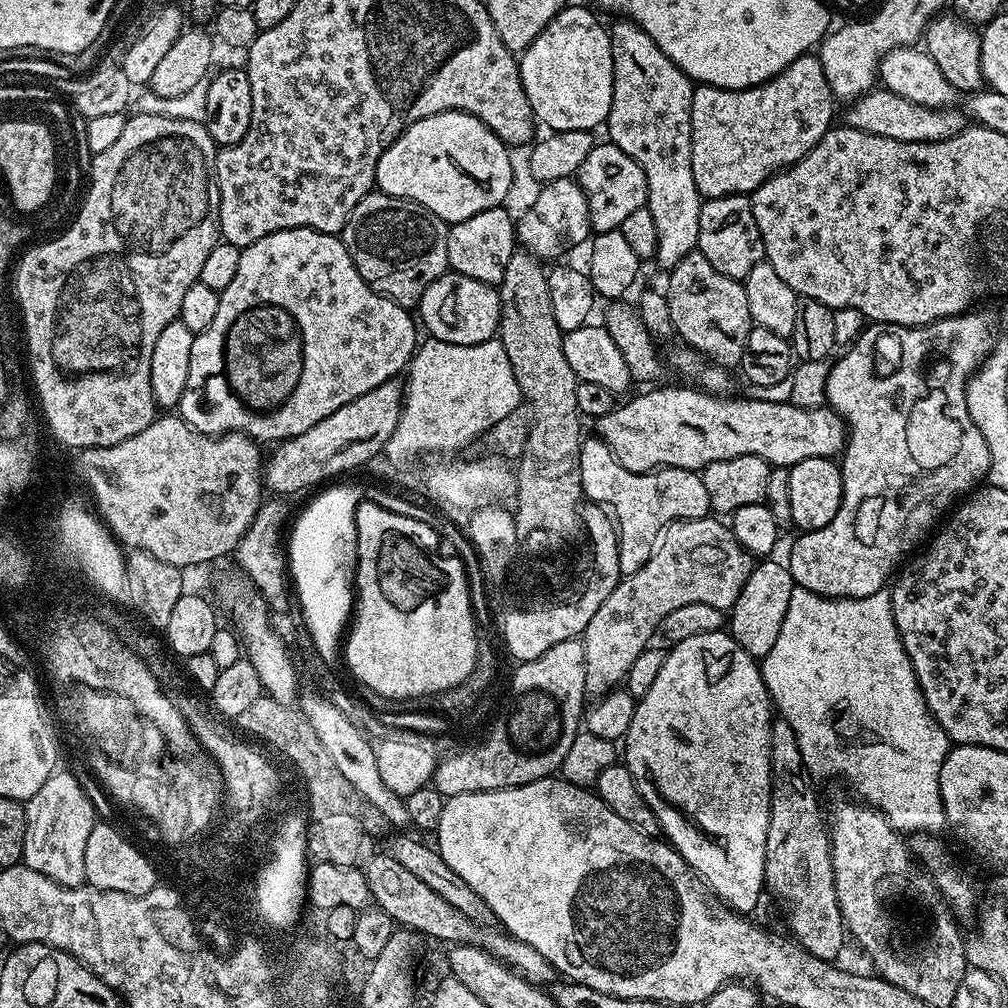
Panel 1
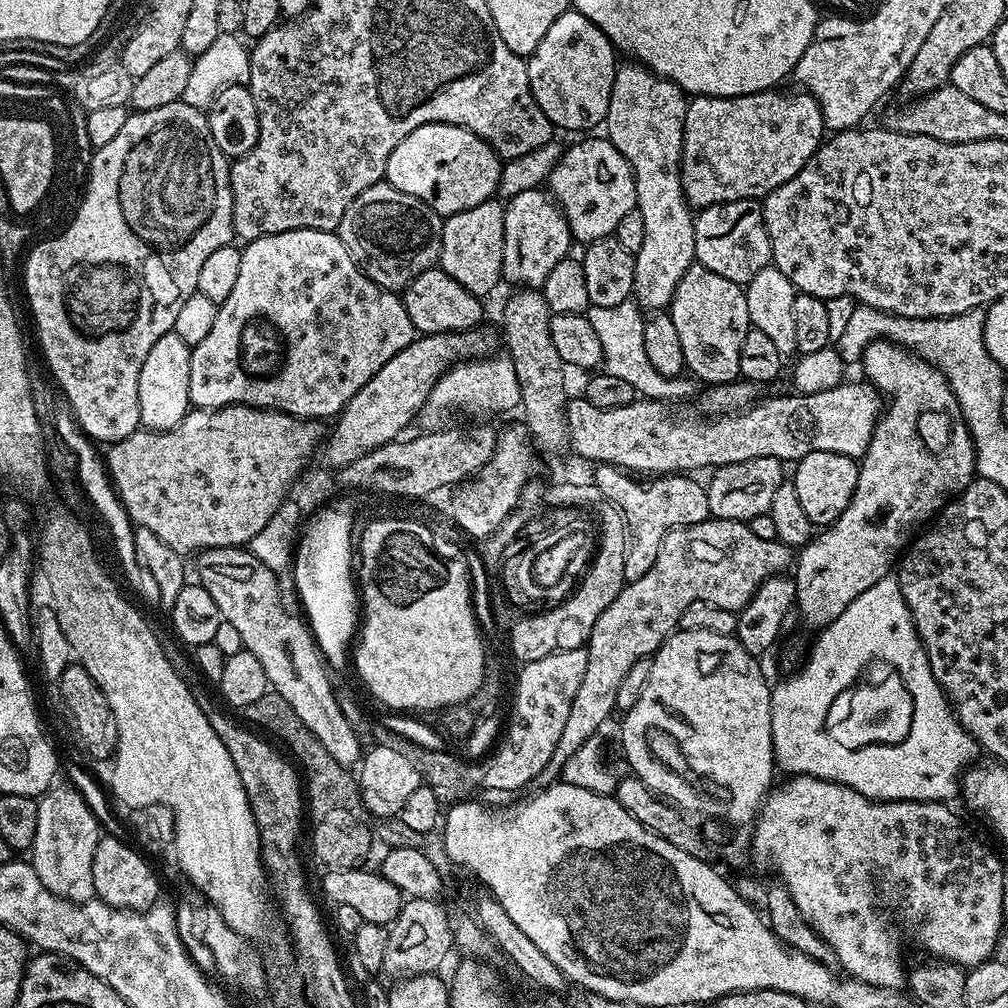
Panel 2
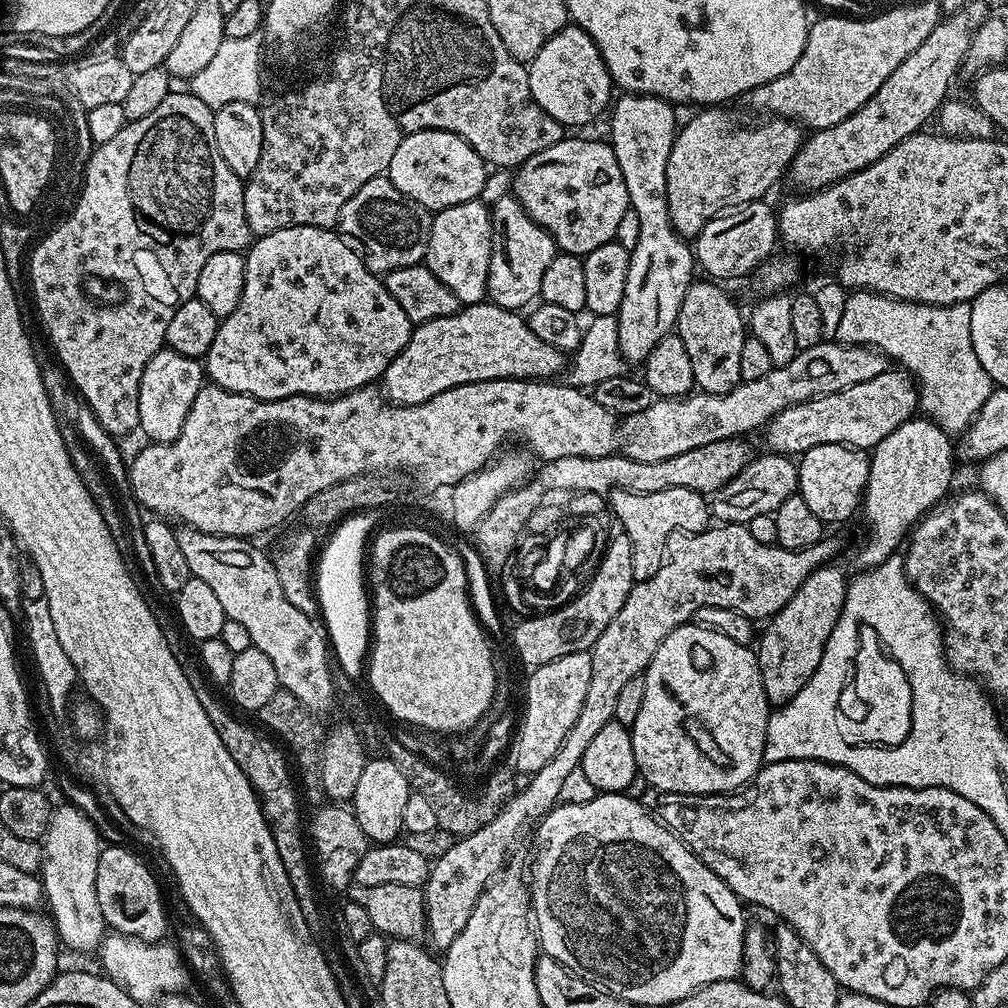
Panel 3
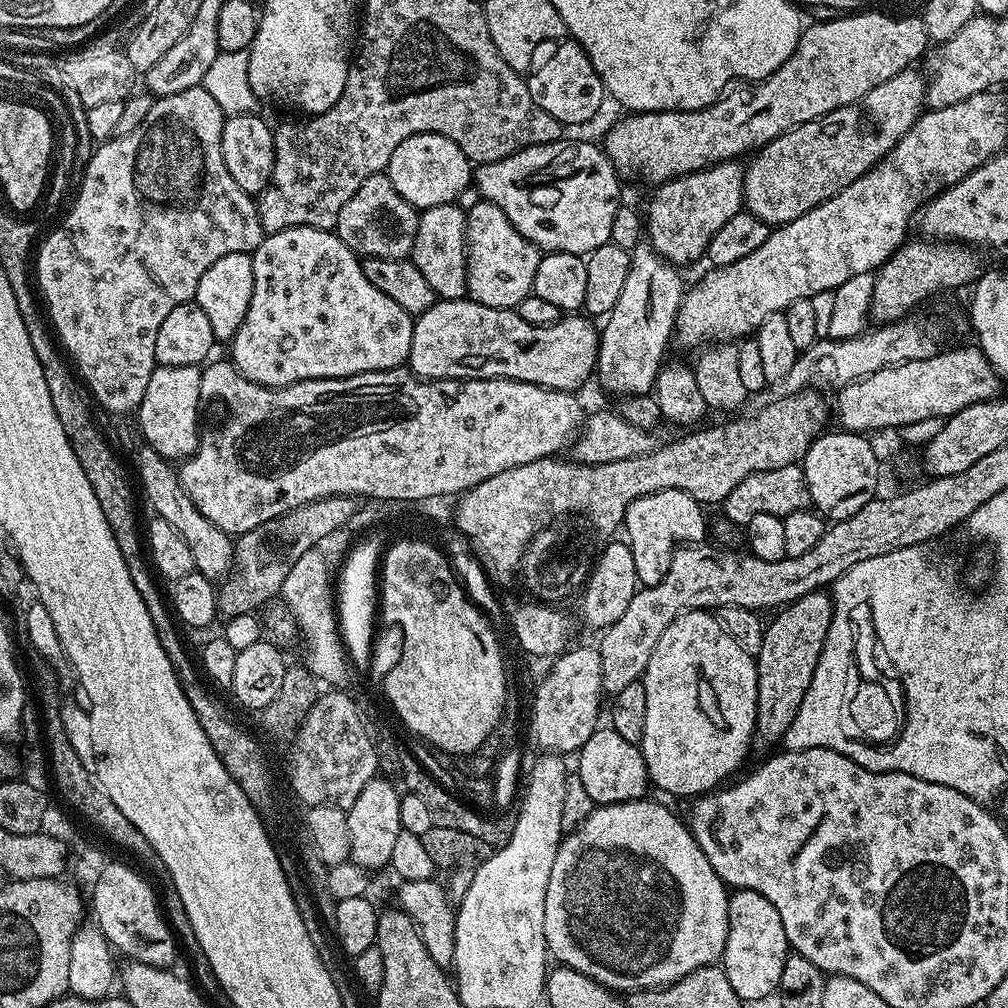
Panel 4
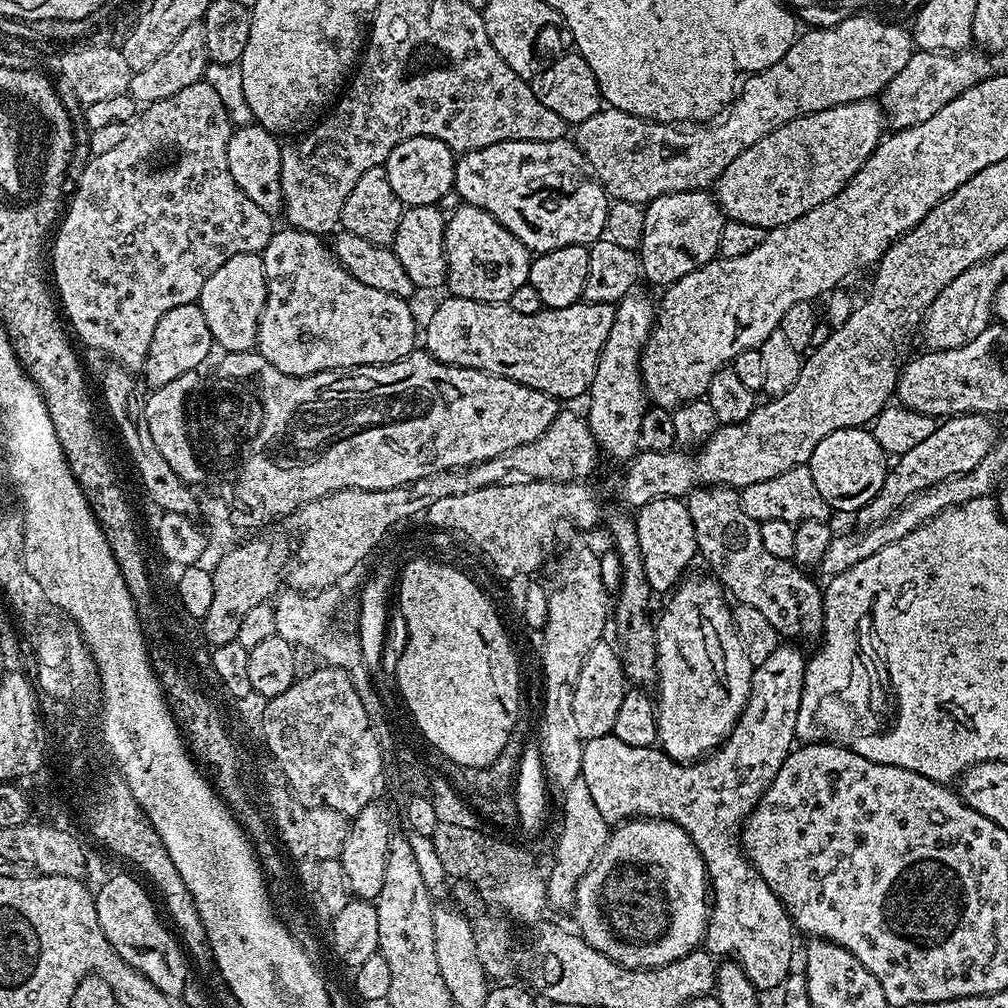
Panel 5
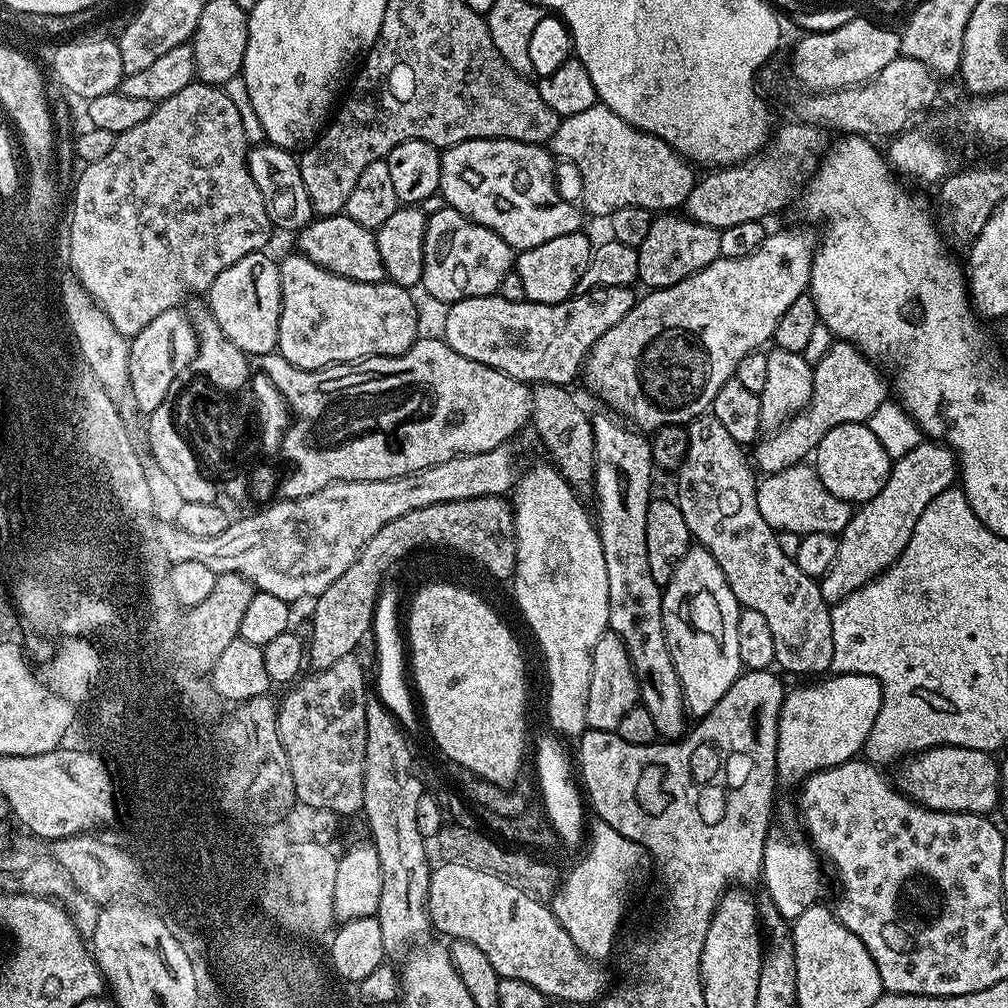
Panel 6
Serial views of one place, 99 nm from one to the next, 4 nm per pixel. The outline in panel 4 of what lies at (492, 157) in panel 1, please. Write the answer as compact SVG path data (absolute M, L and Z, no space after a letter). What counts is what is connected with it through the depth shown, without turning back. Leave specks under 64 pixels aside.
M423 132L417 136L406 138L402 146L390 154L390 162L386 169L386 175L416 209L423 210L430 206L442 206L459 201L464 188L469 187L474 180L474 165L472 161L462 154L462 150L450 138L433 132Z

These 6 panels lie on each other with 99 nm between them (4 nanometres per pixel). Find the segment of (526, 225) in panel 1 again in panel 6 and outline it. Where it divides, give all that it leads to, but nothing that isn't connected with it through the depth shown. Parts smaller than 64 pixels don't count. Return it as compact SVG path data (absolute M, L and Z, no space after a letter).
M445 206L437 213L430 213L424 221L424 261L420 284L436 300L441 300L444 306L450 305L455 300L465 300L475 296L494 296L500 291L502 278L513 271L514 250L494 230L458 214L458 210Z

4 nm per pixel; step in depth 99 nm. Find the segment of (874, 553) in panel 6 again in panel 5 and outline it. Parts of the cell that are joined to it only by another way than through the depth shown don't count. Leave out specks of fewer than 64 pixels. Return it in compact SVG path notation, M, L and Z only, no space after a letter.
M969 412L962 416L950 416L937 423L932 434L927 435L918 446L901 451L884 476L882 490L866 506L855 513L857 525L871 526L890 518L903 504L920 492L951 476L972 472L982 458L993 448L998 439L996 424L991 415Z

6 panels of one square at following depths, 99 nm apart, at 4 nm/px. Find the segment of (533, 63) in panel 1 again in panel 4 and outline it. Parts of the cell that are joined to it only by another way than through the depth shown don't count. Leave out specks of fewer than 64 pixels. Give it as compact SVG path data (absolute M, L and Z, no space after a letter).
M565 38L555 45L556 48L544 61L539 61L538 67L527 77L528 89L546 110L560 124L571 126L571 124L584 124L587 120L592 120L596 116L596 111L603 106L606 101L606 93L586 50L582 45L577 44L571 38Z

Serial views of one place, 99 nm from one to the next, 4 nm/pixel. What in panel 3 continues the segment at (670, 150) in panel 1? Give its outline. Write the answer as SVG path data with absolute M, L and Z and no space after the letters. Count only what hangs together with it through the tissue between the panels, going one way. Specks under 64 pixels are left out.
M639 94L617 95L610 108L610 143L614 158L618 158L618 170L622 170L622 182L626 182L628 206L638 214L638 246L630 250L626 294L622 294L622 306L615 315L617 346L628 362L643 362L650 350L675 329L682 298L686 298L686 290L694 283L693 249L685 237L672 229L666 206L666 162L670 162L670 150L678 131L675 111L661 96Z

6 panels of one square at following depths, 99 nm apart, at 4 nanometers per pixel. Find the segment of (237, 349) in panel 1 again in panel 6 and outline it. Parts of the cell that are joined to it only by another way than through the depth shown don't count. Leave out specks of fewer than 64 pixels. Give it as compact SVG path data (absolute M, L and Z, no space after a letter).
M299 254L279 261L280 269L280 321L278 322L277 349L286 362L295 368L313 372L319 368L331 368L334 364L352 364L371 356L397 356L416 343L420 328L420 316L416 313L413 293L391 282L371 284L354 282L338 274L322 270L310 258Z

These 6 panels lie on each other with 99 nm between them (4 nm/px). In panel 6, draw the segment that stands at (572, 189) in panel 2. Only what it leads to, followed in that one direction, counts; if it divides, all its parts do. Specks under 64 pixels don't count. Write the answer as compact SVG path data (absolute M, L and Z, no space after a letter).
M467 140L441 151L439 194L443 196L447 207L494 230L494 234L498 234L498 238L502 238L502 242L506 242L513 250L542 246L542 242L550 242L550 238L574 234L585 227L580 217L581 209L576 209L570 201L560 197L552 163L554 157L551 151L539 144L517 140Z

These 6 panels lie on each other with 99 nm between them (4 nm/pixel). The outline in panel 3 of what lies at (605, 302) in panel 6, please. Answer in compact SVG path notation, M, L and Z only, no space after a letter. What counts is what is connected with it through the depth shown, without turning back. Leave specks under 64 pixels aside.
M481 302L461 307L460 311L446 318L434 318L415 325L406 346L384 372L382 392L393 404L421 404L454 386L471 384L473 380L548 380L559 377L565 368L565 353L542 342L542 338L530 330L527 319L519 311Z

